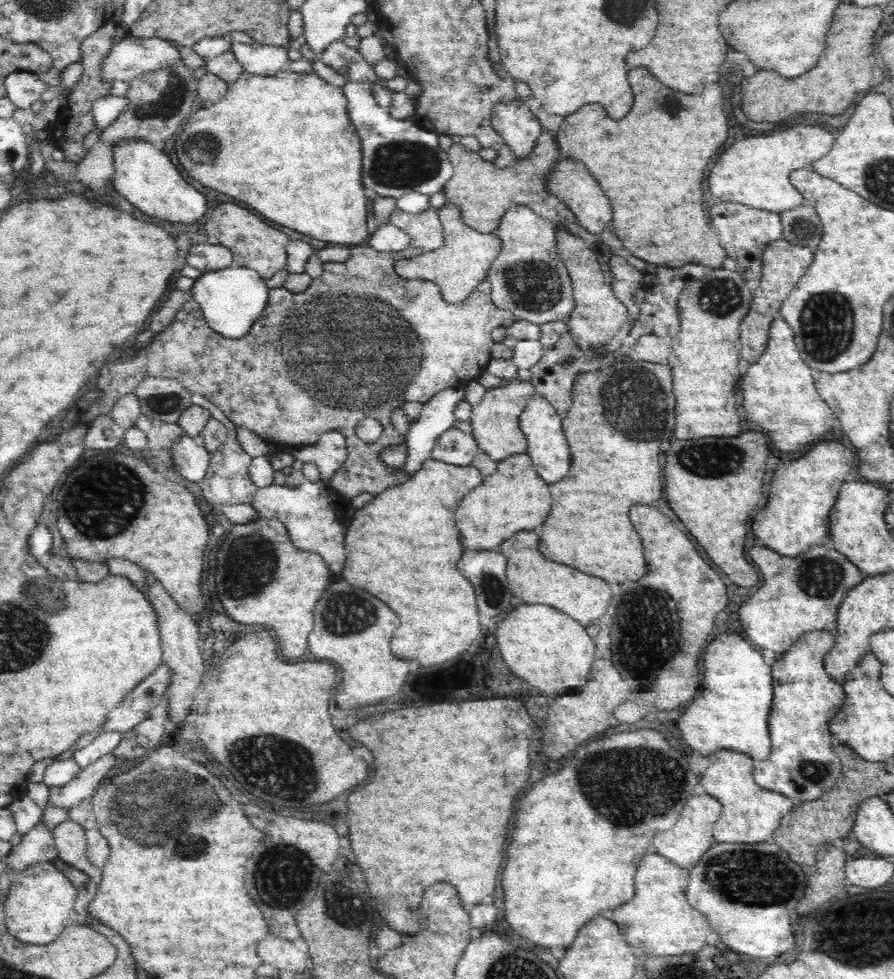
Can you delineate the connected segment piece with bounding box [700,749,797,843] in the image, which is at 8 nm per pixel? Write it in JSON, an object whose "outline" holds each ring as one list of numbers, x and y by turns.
{"outline":[[720,750,709,755,710,764,708,770,702,774,700,784,706,788,710,796,716,798,722,803,723,812,714,826,714,838,716,843,736,842,736,843,758,843,766,841,768,836,773,836,774,830,780,826,780,820,792,811,792,806,797,804,795,800,790,800,787,796,776,791,766,790,756,784,753,776,754,760,736,750]]}

